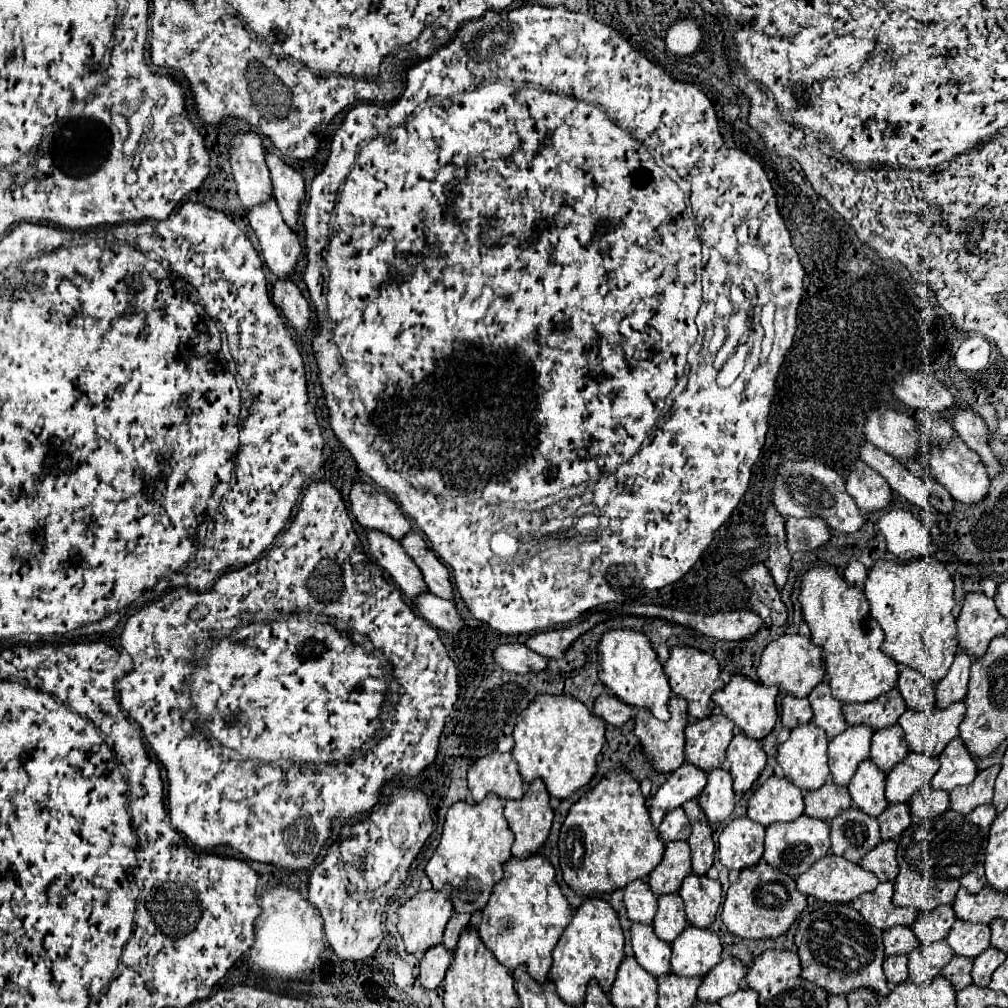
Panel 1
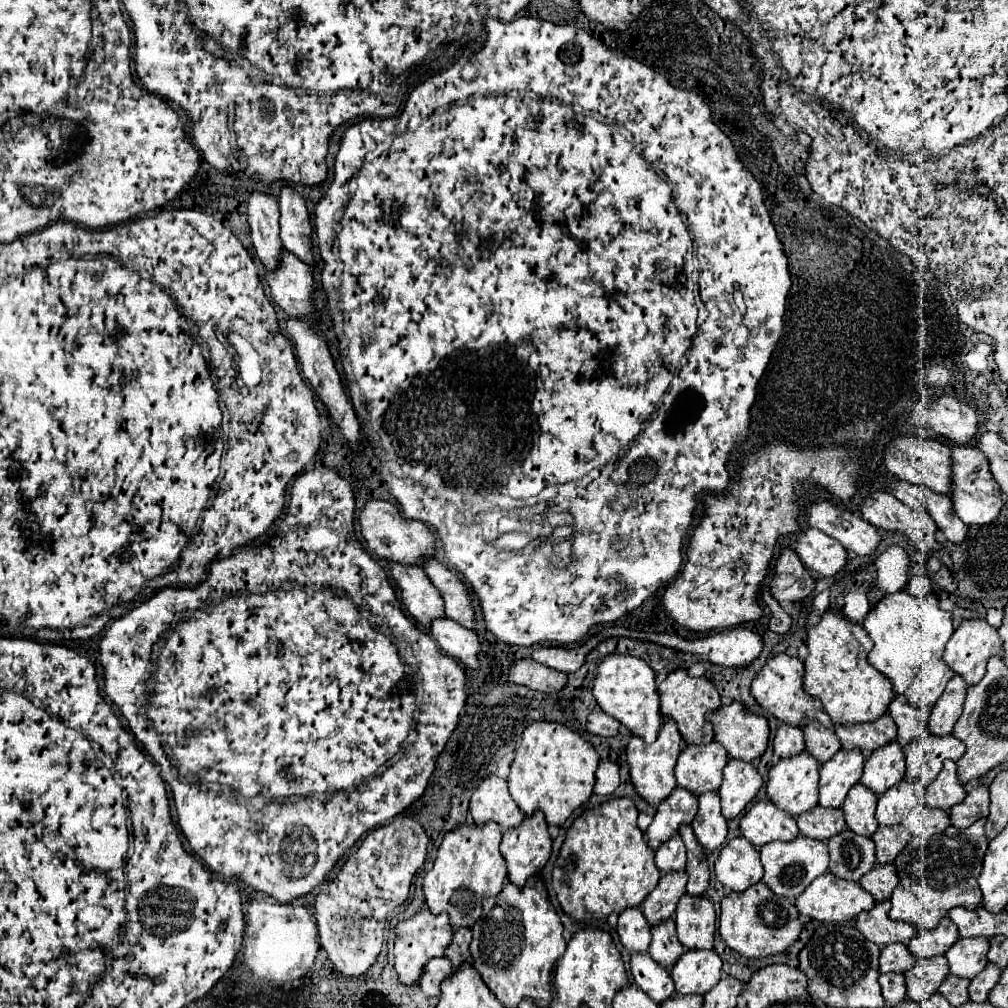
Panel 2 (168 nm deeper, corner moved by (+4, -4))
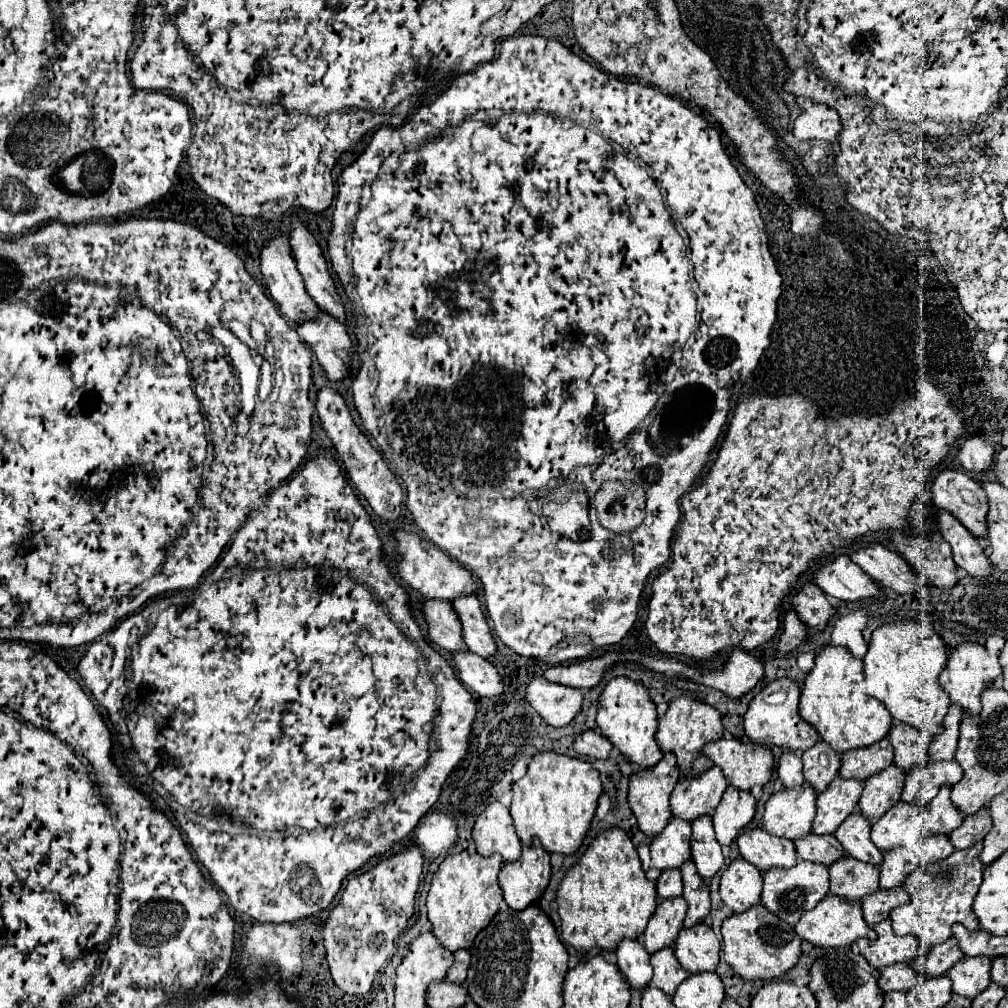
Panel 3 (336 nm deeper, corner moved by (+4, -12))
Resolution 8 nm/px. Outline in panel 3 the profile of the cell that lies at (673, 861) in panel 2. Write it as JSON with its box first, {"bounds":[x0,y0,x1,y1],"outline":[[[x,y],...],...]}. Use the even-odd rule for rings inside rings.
{"bounds":[656,869,682,899],"outline":[[[664,869],[656,881],[656,889],[658,889],[658,897],[666,899],[666,897],[676,897],[682,895],[682,877],[680,877],[680,869]]]}

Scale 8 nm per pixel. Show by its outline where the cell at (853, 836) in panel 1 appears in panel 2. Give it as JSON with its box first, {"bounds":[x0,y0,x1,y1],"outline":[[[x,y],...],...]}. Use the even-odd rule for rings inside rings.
{"bounds":[826,829,876,881],"outline":[[[846,829],[832,837],[826,845],[830,851],[830,873],[840,879],[860,881],[860,877],[876,865],[874,843],[868,837]]]}

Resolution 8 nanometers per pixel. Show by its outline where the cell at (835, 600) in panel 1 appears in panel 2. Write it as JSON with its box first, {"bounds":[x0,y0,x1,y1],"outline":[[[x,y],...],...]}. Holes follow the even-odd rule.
{"bounds":[804,611,894,725],"outline":[[[826,611],[820,625],[808,629],[808,659],[804,661],[804,691],[822,703],[834,725],[872,723],[882,717],[894,699],[892,685],[880,671],[868,665],[866,655],[872,649],[868,633],[842,617],[838,611]]]}

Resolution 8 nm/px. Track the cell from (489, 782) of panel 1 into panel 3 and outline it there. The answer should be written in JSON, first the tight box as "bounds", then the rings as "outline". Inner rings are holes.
{"bounds":[472,801,522,861],"outline":[[[500,801],[488,803],[488,807],[476,817],[472,839],[480,855],[500,853],[504,861],[516,861],[522,853],[522,843],[516,835],[510,811]]]}

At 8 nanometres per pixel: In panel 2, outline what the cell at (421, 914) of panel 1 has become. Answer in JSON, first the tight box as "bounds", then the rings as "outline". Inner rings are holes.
{"bounds":[394,909,454,985],"outline":[[[428,909],[418,911],[412,919],[398,923],[396,927],[396,945],[394,945],[394,969],[398,973],[398,979],[404,985],[414,985],[418,983],[424,965],[434,959],[434,957],[444,957],[446,947],[452,941],[454,929],[448,923],[448,915],[432,915]]]}

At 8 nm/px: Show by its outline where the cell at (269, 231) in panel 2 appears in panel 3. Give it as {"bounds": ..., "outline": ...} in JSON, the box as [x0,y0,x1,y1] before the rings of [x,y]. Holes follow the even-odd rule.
{"bounds":[260,235,318,323],"outline":[[[284,235],[272,237],[270,241],[266,241],[260,249],[260,271],[264,275],[264,281],[268,285],[270,297],[276,303],[278,311],[292,323],[300,321],[300,319],[310,319],[318,309],[316,303],[310,299],[310,295],[304,289],[304,281],[296,269],[296,263],[292,259],[292,251],[288,245],[288,239]]]}

